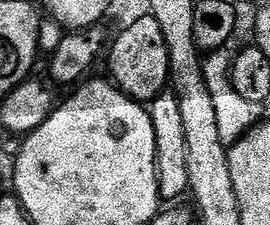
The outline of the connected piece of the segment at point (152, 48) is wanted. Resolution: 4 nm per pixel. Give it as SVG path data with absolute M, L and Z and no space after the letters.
M148 16L138 23L131 24L130 27L119 30L116 35L116 42L113 45L111 42L106 53L108 69L112 72L111 80L117 89L121 89L132 100L151 103L170 85L166 40L160 26L153 17Z

